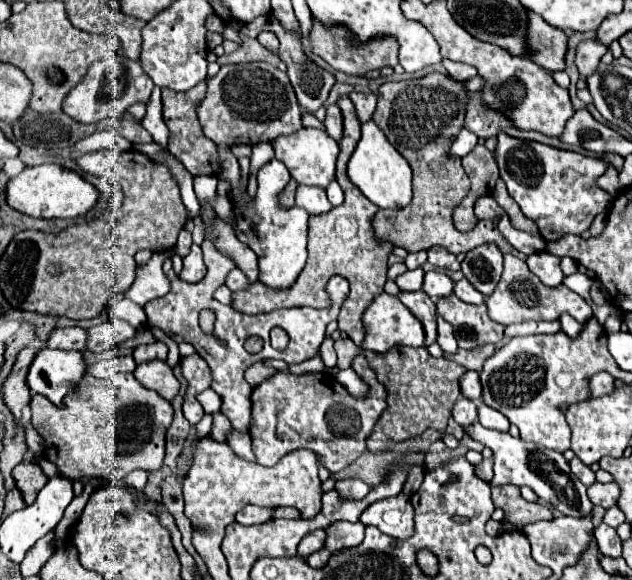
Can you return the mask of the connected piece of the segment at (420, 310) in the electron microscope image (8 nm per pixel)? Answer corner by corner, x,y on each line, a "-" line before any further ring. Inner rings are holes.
418,290
418,292
402,292
398,298
422,322
424,334
426,334
424,346
434,344
436,342
436,304
430,300
430,296

